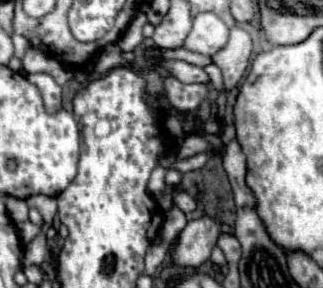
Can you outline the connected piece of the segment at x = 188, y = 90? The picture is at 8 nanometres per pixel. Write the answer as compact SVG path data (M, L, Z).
M165 78L165 92L177 110L193 114L209 94L209 88L205 84L181 84L177 78Z

